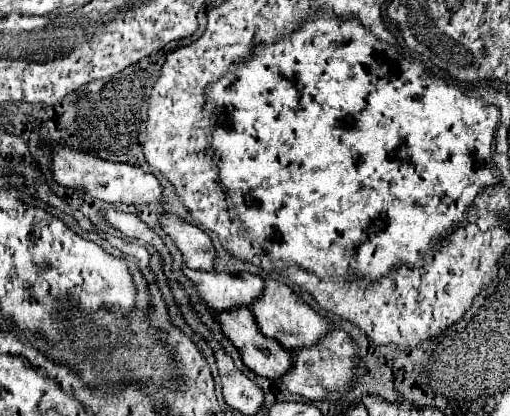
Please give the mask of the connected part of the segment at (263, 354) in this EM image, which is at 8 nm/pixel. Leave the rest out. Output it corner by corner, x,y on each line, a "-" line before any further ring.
239,307
235,311
223,311
223,313
217,315
217,321
221,323
223,333
239,349
243,363
249,369
253,369
257,375
263,375
263,377
269,377
269,379
279,379
279,377
283,377
283,373
287,373
287,369
291,365
291,357
295,357
295,351
271,341
271,337
263,337
263,333
259,333
259,327
255,325
253,313
247,307

